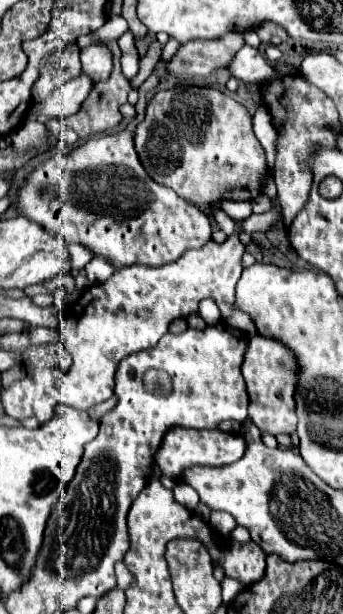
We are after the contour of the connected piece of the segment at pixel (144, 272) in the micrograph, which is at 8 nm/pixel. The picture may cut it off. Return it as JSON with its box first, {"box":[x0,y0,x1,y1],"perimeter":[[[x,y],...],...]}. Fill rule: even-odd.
{"box":[30,230,256,410],"perimeter":[[[236,230],[224,244],[208,240],[202,248],[188,250],[176,262],[164,266],[120,268],[106,282],[86,288],[82,298],[70,306],[60,324],[62,346],[72,356],[70,370],[32,370],[30,378],[38,382],[56,404],[88,410],[112,396],[114,374],[122,358],[156,346],[168,332],[170,322],[174,318],[196,314],[198,304],[204,298],[212,298],[218,304],[224,322],[238,326],[238,330],[244,330],[248,336],[256,334],[252,318],[236,306],[234,288],[242,274],[242,256],[244,244],[240,242],[240,230]],[[44,378],[52,378],[52,384],[44,386]]]}

